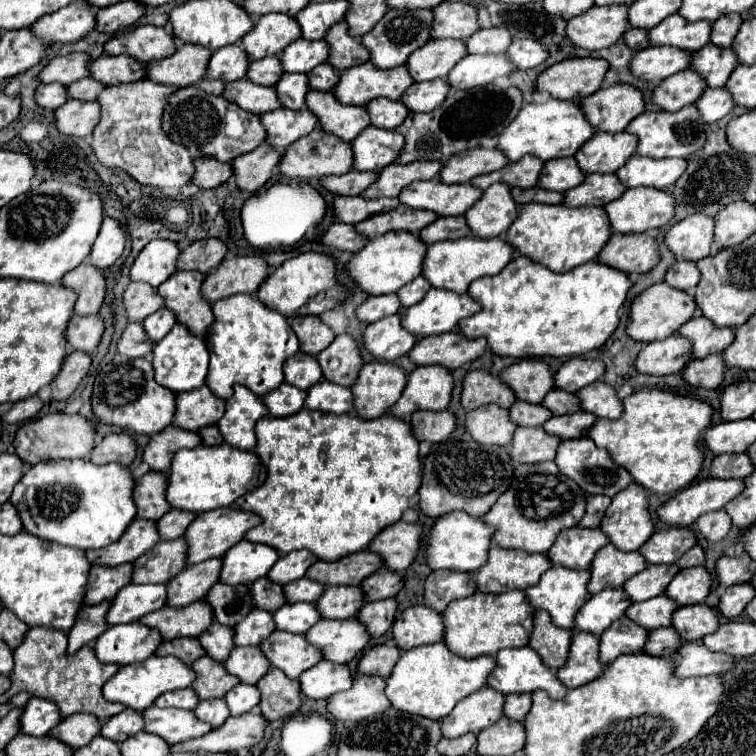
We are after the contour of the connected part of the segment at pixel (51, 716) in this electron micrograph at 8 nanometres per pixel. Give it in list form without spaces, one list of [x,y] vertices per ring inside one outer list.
[[[34,697],[24,707],[22,733],[42,737],[48,731],[52,731],[60,721],[62,721],[62,715],[60,715],[60,709],[58,709],[58,705],[54,701]]]

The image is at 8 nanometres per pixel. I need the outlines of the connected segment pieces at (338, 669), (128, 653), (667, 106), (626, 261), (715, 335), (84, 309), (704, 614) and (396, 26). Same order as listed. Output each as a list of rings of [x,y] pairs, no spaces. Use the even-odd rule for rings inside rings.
[[[328,659],[320,661],[312,669],[304,671],[300,677],[302,693],[310,699],[328,699],[334,693],[352,687],[352,675],[348,665],[332,663]]]
[[[138,623],[110,625],[94,645],[98,659],[102,663],[130,665],[136,661],[146,661],[162,645],[160,631]]]
[[[686,69],[682,73],[670,75],[654,89],[654,103],[664,111],[680,111],[686,105],[692,105],[706,91],[706,81],[696,69]]]
[[[614,233],[602,253],[598,255],[600,263],[606,263],[614,269],[620,269],[628,275],[640,275],[654,269],[660,261],[660,251],[654,233],[632,233],[620,235]]]
[[[694,317],[682,325],[680,335],[692,341],[692,357],[706,357],[712,353],[722,353],[734,341],[732,327],[716,327],[706,317]]]
[[[88,261],[78,265],[74,271],[62,277],[62,283],[74,291],[78,291],[78,303],[74,311],[78,315],[96,315],[104,303],[106,283],[104,275],[98,267],[90,265]]]
[[[708,603],[684,605],[674,613],[674,619],[672,619],[672,627],[682,635],[684,641],[702,639],[704,635],[714,633],[718,625],[720,625],[718,611]]]
[[[390,9],[380,23],[370,31],[370,35],[362,37],[362,43],[370,49],[370,61],[374,61],[382,69],[392,69],[398,65],[404,65],[408,55],[416,49],[420,49],[424,43],[430,41],[430,31],[434,23],[434,9]]]

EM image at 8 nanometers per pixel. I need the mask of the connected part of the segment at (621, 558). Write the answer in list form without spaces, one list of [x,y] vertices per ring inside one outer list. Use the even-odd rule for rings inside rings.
[[[610,543],[594,557],[594,563],[590,567],[592,571],[590,593],[598,593],[610,587],[622,587],[632,575],[640,573],[642,569],[646,569],[642,553],[638,555],[638,551],[632,551],[632,553],[618,551]]]

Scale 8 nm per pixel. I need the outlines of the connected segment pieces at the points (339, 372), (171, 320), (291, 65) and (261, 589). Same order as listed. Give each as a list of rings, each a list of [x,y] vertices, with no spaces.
[[[338,335],[330,347],[318,355],[324,379],[344,387],[352,387],[362,369],[362,355],[358,343],[348,335]]]
[[[162,307],[162,309],[158,309],[156,313],[152,313],[150,317],[146,317],[144,329],[146,329],[146,333],[150,335],[150,339],[158,343],[162,337],[166,337],[166,333],[170,331],[170,327],[174,327],[176,323],[178,323],[176,315],[174,315],[170,309]]]
[[[308,39],[294,41],[280,55],[286,73],[310,73],[314,67],[326,63],[328,57],[330,45],[326,41],[308,41]]]
[[[262,577],[252,583],[252,595],[254,595],[254,605],[264,611],[276,611],[282,605],[286,605],[284,597],[284,587],[270,581],[268,577]]]

